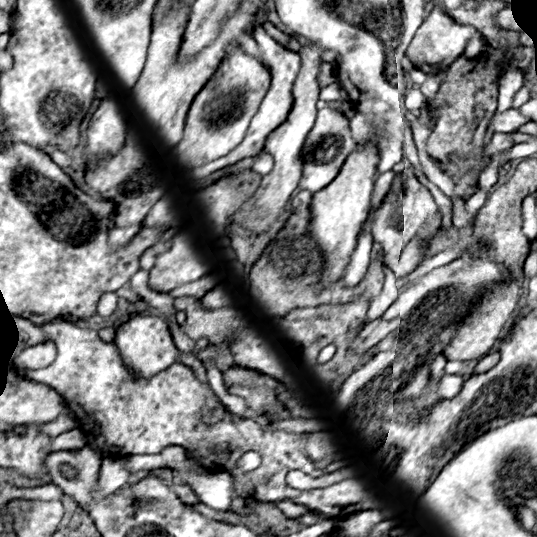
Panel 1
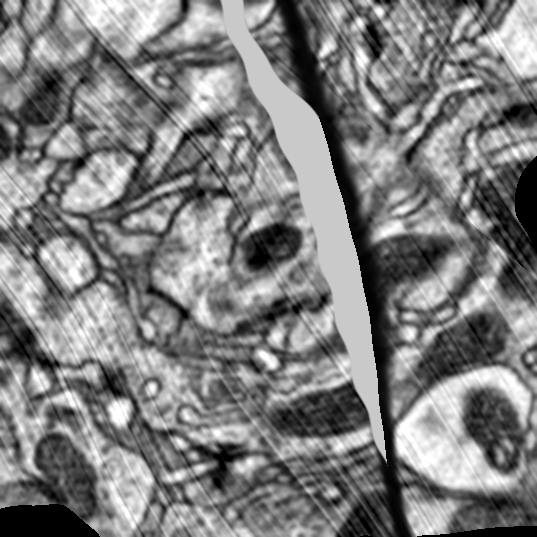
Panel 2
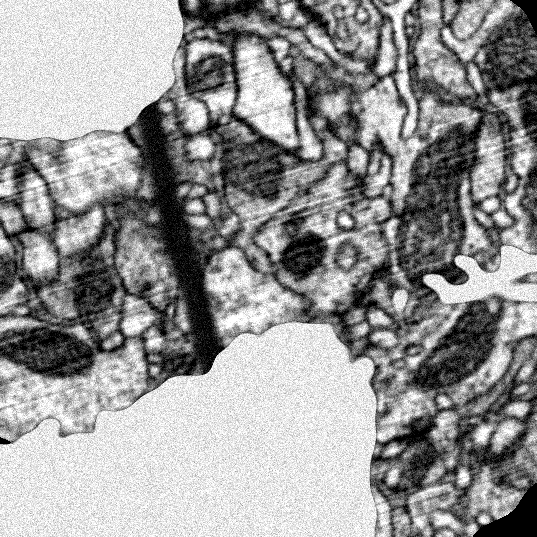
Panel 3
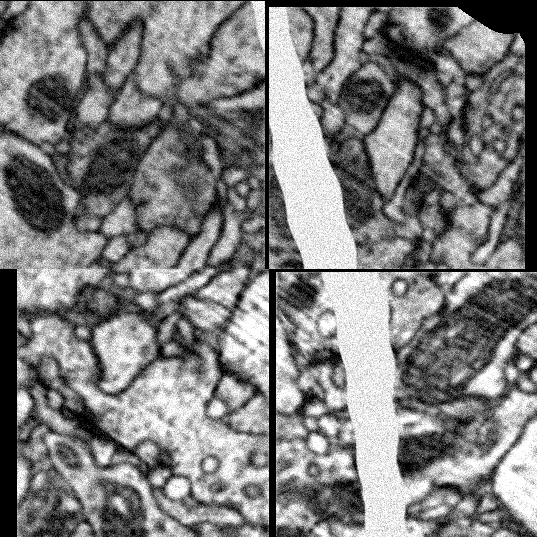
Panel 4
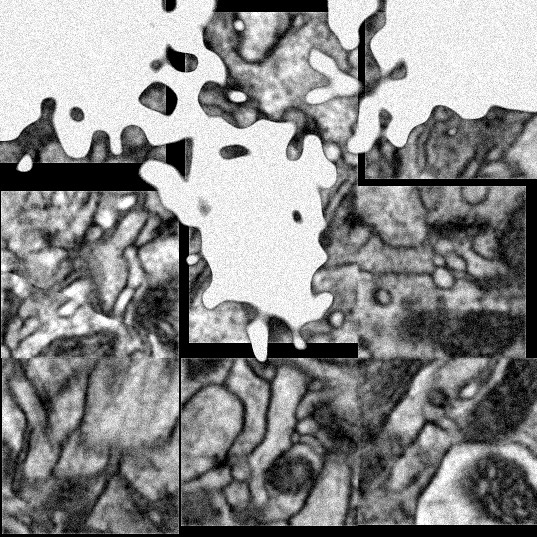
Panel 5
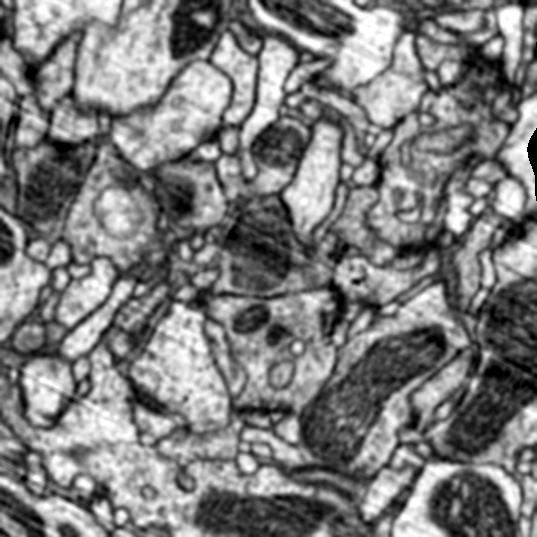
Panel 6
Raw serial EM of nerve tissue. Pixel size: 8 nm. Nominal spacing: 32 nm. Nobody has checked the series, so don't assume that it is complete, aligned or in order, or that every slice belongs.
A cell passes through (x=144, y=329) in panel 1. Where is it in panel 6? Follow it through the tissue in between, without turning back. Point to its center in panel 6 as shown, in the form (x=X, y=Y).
(x=47, y=382)

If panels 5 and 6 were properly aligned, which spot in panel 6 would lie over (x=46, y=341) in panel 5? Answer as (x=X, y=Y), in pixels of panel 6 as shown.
(x=373, y=340)

